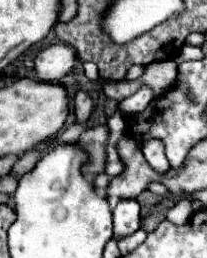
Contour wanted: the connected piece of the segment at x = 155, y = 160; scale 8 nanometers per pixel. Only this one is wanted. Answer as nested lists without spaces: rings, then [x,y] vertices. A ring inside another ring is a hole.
[[[148,141],[148,143],[144,145],[142,153],[144,153],[148,165],[150,165],[156,173],[164,175],[164,173],[170,169],[170,165],[168,165],[168,161],[166,161],[166,153],[164,153],[164,149],[162,149],[162,141]]]

